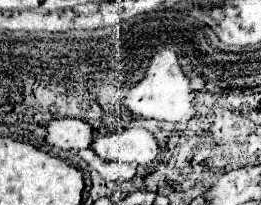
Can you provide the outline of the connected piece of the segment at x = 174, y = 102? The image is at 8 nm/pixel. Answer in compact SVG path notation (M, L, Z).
M167 45L151 57L143 79L127 89L125 107L133 115L141 115L147 119L161 119L161 121L189 121L195 115L193 89L177 63L177 55Z

